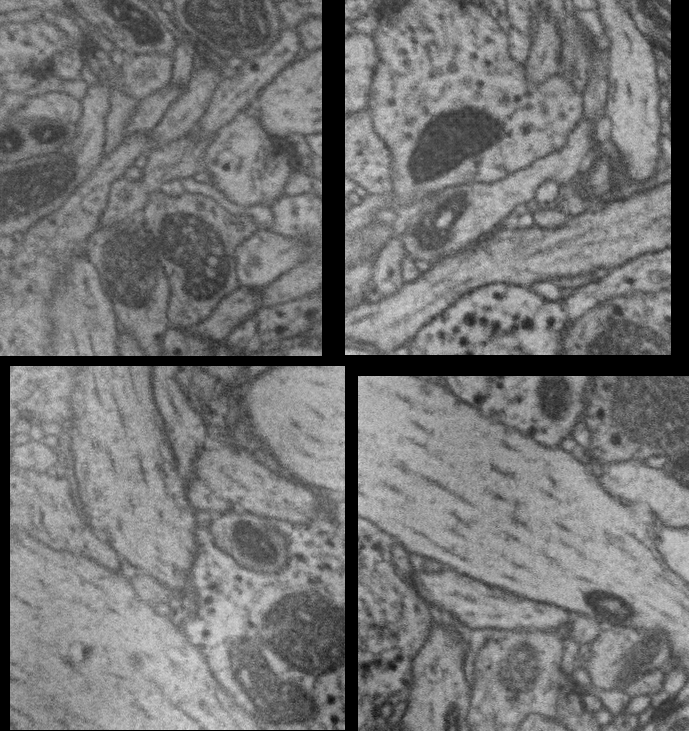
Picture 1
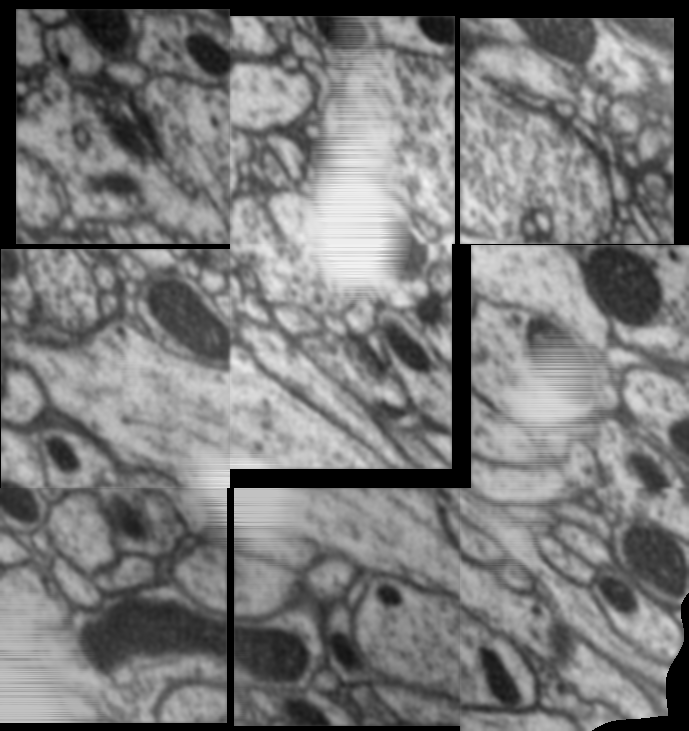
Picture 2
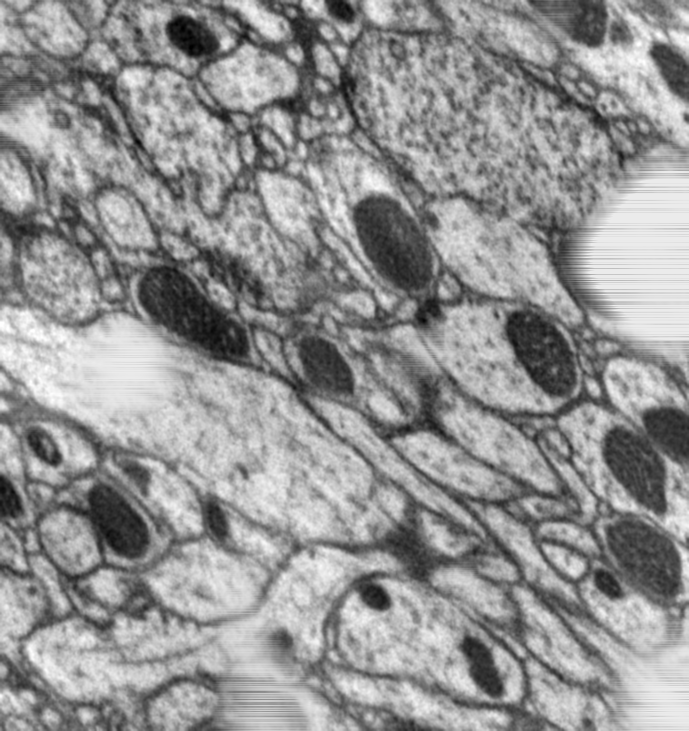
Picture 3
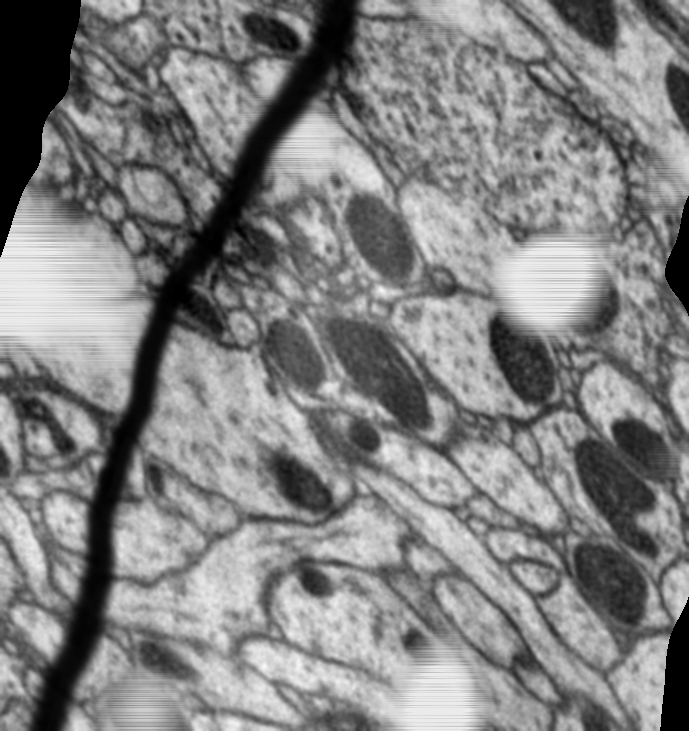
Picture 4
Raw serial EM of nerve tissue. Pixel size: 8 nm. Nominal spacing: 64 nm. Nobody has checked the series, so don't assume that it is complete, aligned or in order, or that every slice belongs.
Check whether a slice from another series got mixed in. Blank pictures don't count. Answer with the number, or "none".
1

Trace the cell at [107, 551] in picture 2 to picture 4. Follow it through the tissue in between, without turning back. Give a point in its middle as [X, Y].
[75, 525]

